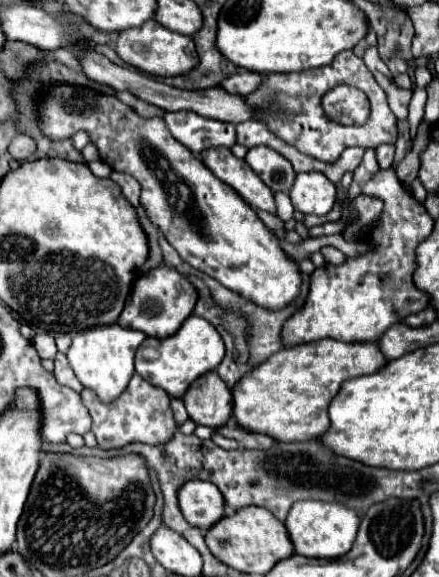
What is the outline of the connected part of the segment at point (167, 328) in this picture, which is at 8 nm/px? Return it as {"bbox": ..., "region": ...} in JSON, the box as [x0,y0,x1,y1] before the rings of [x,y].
{"bbox":[117,266,197,340],"region":[[[159,266],[159,268],[153,268],[147,276],[141,276],[135,280],[131,298],[127,300],[117,324],[123,328],[139,330],[149,338],[163,340],[173,336],[181,328],[185,318],[193,312],[195,302],[197,302],[197,290],[193,288],[193,284],[177,270]]]}

